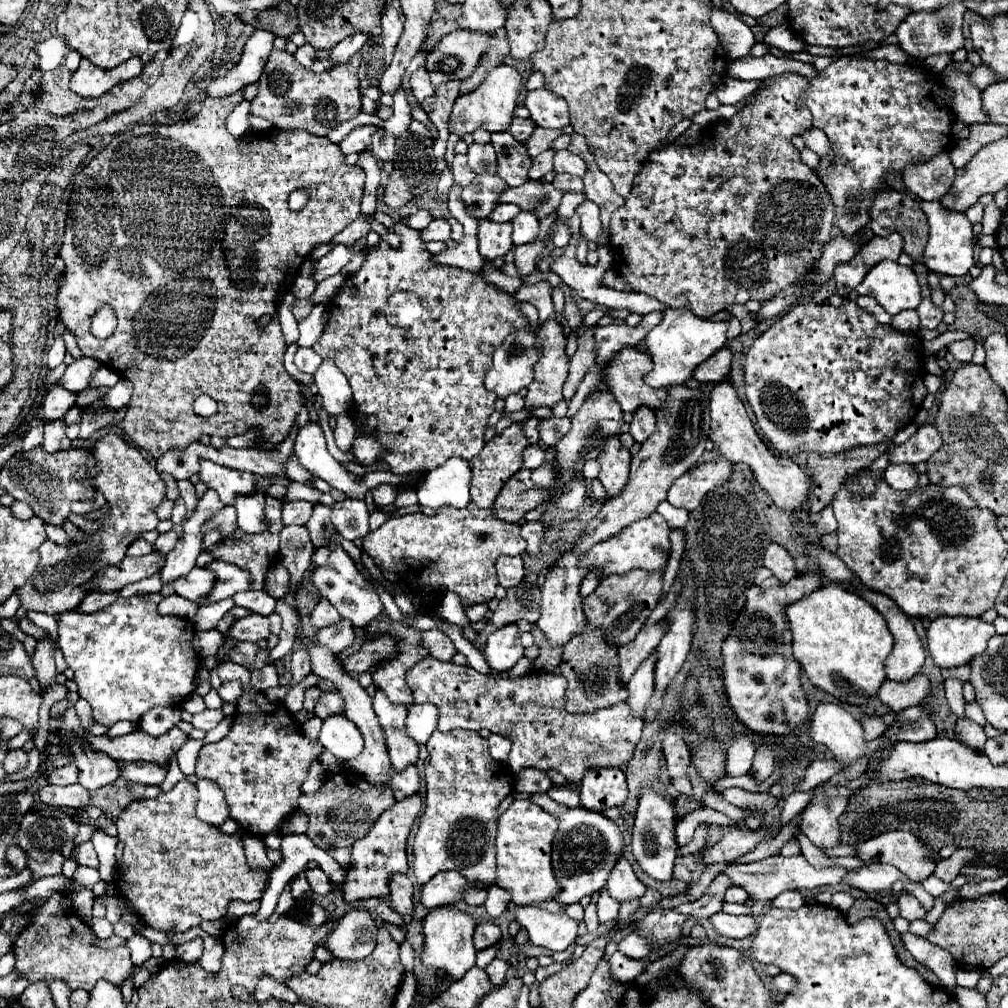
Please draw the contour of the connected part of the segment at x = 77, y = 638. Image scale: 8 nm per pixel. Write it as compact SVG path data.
M139 595L127 599L119 597L115 603L97 613L63 611L57 615L57 627L59 647L67 665L75 673L73 679L79 687L79 695L93 707L95 721L105 727L123 719L139 723L141 715L157 705L181 707L181 703L195 691L195 675L201 661L193 649L195 625L183 617L159 615L157 603L149 599L139 599Z

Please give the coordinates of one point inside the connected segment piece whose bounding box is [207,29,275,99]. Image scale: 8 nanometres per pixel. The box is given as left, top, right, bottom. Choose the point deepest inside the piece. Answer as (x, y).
(248, 70)

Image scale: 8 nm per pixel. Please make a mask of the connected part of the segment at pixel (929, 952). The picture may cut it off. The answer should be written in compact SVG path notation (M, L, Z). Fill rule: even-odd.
M903 933L901 941L917 963L931 969L937 975L939 987L947 993L953 993L955 971L957 971L957 963L953 963L953 957L945 949L941 949L941 947L929 943L925 937L917 937L913 933Z

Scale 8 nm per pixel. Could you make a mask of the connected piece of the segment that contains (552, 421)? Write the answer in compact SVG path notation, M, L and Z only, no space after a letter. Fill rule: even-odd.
M549 417L549 419L541 419L539 425L539 437L545 445L553 447L553 443L557 441L557 437L565 435L565 431L569 429L569 419L563 417L563 419L557 419L557 417Z

